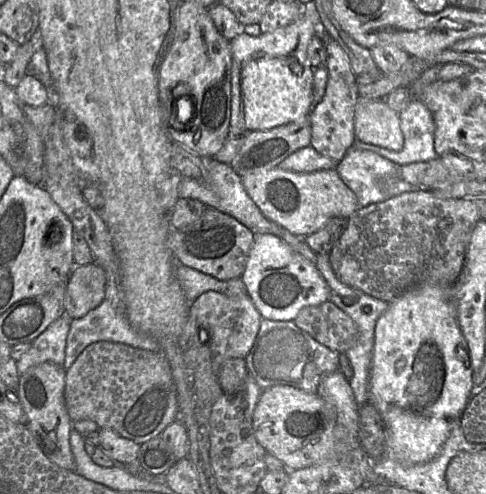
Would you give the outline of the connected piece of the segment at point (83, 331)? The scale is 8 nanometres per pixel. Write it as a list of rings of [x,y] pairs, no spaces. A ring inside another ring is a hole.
[[[104,298],[98,307],[89,311],[85,316],[72,319],[67,335],[65,360],[62,365],[64,369],[67,371],[86,347],[98,341],[119,342],[135,348],[160,351],[160,344],[153,337],[137,331],[129,322],[125,312],[116,311]]]

